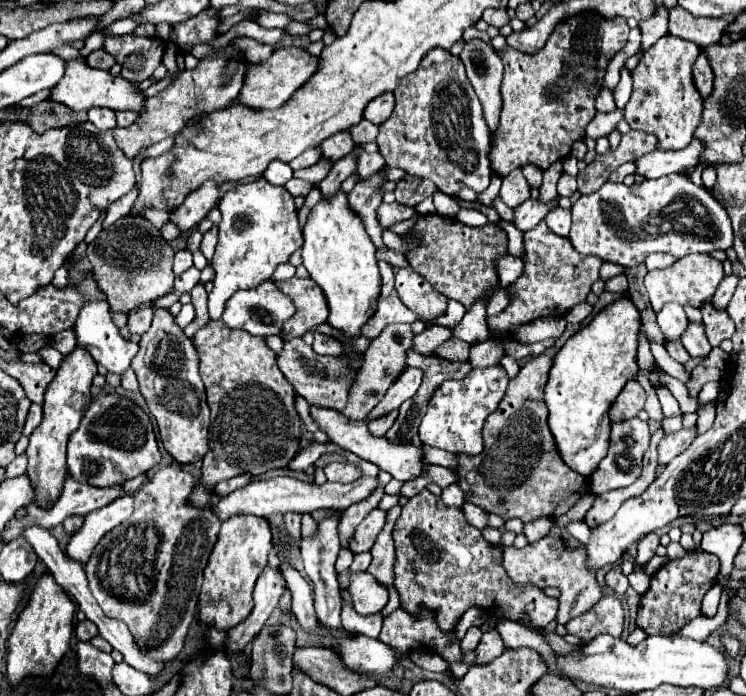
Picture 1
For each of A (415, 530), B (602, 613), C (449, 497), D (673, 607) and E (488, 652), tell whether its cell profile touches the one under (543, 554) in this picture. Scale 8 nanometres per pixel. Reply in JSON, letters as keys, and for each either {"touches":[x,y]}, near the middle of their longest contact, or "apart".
{"A":{"touches":[516,582]},"B":{"touches":[584,612]},"C":"apart","D":"apart","E":"apart"}

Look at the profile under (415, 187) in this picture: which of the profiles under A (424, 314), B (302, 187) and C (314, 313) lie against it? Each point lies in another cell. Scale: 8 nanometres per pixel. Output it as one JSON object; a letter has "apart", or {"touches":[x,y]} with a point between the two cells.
{"A":"apart","B":"apart","C":"apart"}

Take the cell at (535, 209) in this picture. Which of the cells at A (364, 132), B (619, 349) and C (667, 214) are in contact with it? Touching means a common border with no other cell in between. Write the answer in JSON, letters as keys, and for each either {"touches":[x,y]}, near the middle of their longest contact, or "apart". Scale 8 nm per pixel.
{"A":"apart","B":"apart","C":{"touches":[549,211]}}

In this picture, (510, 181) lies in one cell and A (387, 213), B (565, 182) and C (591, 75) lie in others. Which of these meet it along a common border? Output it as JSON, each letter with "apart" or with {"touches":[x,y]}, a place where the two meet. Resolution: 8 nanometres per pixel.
{"A":"apart","B":"apart","C":{"touches":[511,171]}}

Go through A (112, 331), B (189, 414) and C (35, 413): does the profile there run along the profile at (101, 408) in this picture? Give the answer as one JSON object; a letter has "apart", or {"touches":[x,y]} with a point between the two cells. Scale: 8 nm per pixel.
{"A":"apart","B":{"touches":[153,421]},"C":"apart"}

